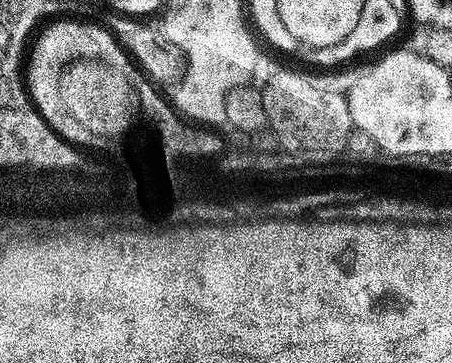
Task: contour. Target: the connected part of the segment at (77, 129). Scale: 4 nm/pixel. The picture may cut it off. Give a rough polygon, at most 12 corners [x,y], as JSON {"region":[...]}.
{"region":[[54,18],[26,54],[33,109],[69,142],[90,133],[59,92],[71,62],[117,41],[106,26]]}

